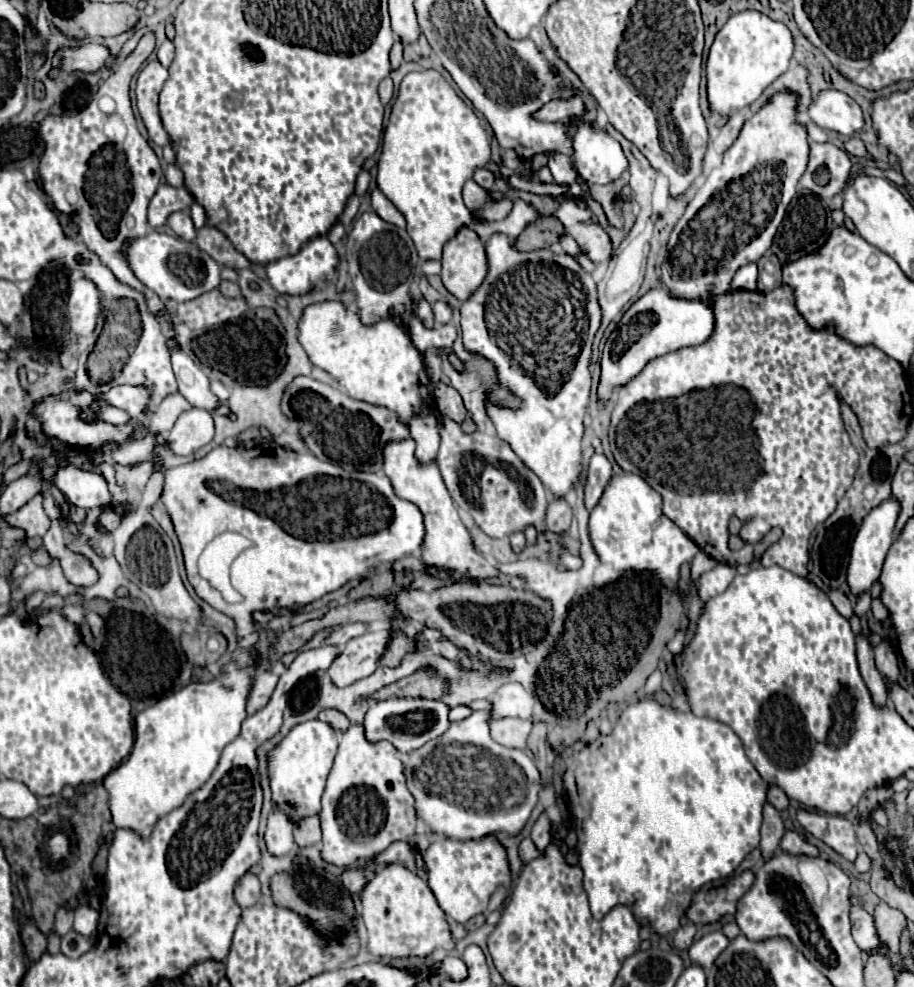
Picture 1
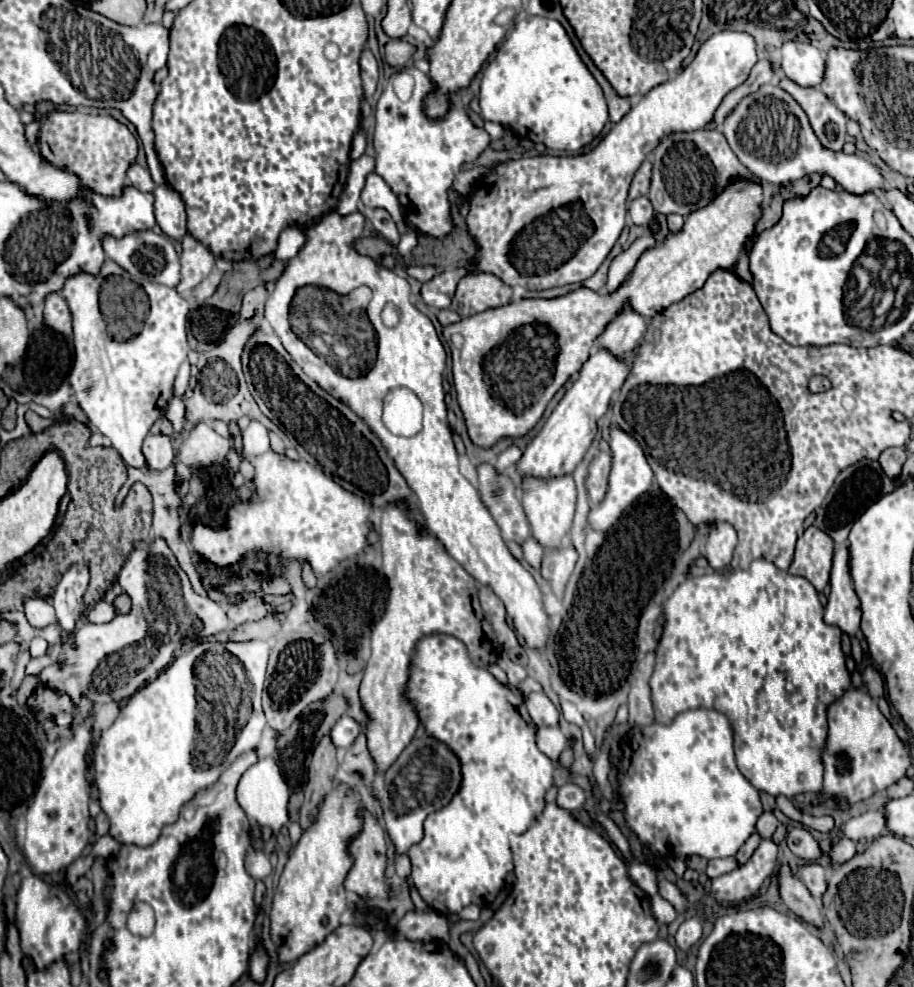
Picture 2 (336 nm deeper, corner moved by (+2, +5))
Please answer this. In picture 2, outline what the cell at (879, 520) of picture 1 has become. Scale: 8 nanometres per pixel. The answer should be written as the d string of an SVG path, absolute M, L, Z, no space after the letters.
M838 547L834 551L834 565L830 575L830 597L824 611L824 621L854 637L860 627L860 601L852 587L848 573L848 549Z

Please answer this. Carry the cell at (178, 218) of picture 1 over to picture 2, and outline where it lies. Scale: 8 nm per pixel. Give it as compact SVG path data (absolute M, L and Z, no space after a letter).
M138 163L130 165L130 169L126 171L126 177L128 177L128 183L140 191L154 191L154 181L152 181L148 169L140 167Z

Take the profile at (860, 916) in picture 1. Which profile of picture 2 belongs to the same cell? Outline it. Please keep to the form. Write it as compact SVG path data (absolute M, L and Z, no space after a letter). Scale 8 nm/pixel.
M814 861L804 863L798 867L798 877L804 881L804 885L808 887L808 891L814 897L822 897L826 891L826 869Z

